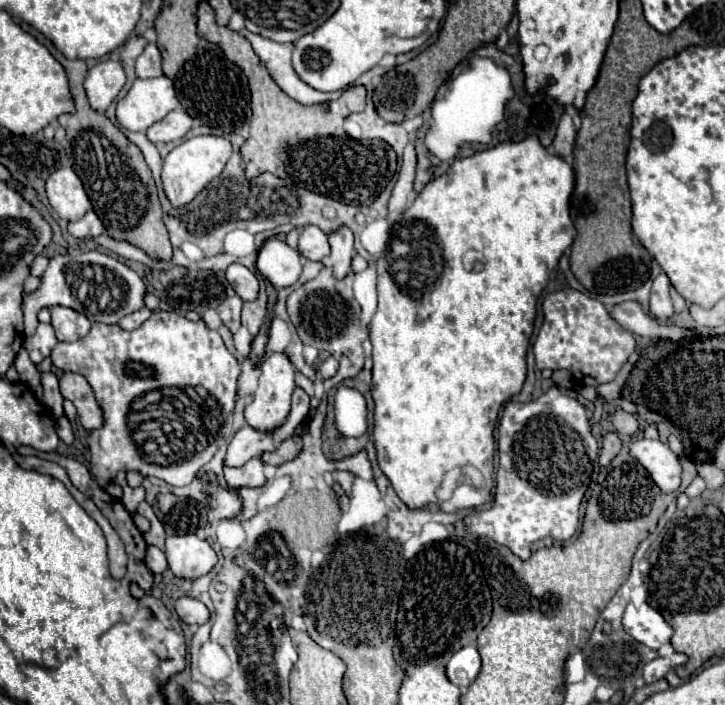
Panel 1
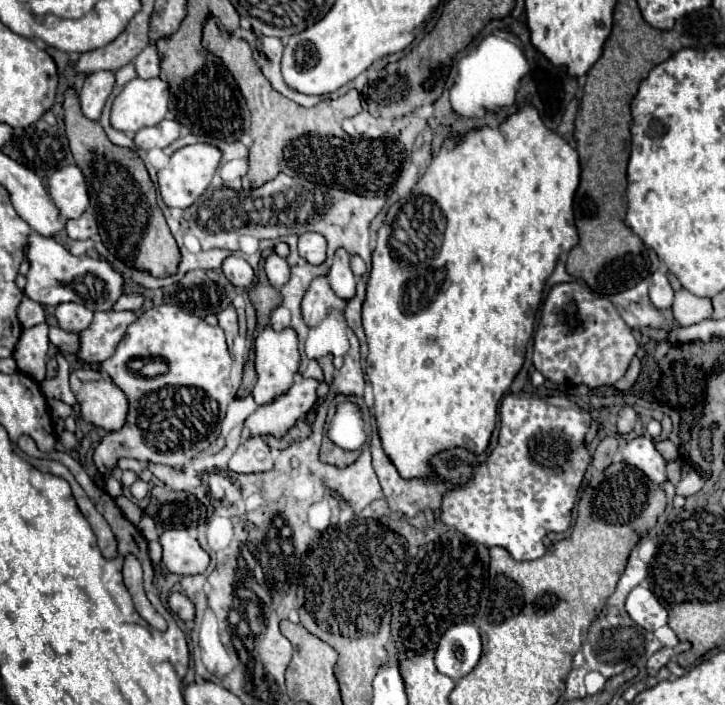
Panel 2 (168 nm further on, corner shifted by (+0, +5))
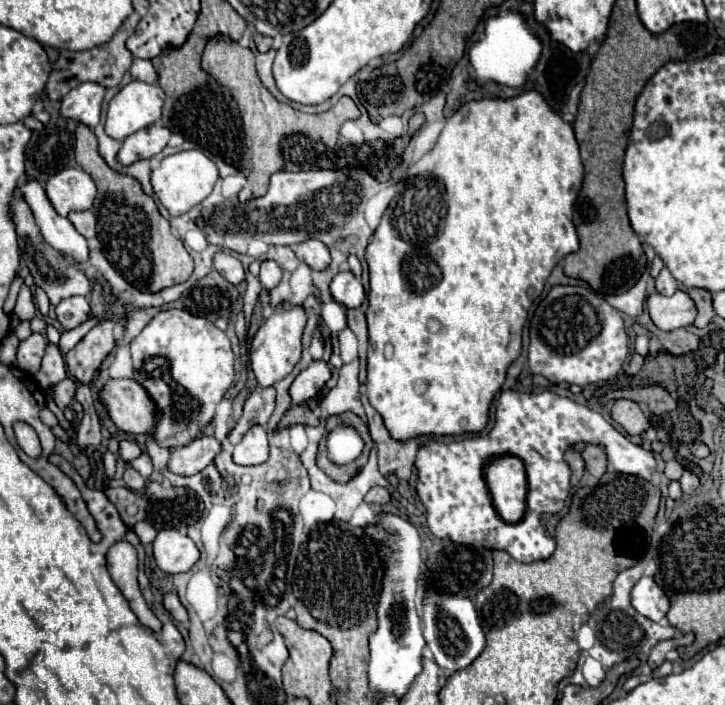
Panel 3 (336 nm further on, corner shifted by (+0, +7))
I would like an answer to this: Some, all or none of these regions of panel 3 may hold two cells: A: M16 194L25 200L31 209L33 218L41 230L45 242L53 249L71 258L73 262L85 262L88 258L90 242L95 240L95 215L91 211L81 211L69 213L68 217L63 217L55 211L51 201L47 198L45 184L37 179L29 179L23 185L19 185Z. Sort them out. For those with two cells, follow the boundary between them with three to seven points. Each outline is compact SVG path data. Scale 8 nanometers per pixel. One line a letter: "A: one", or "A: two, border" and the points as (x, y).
A: two, border (68, 217), (72, 226), (90, 241)

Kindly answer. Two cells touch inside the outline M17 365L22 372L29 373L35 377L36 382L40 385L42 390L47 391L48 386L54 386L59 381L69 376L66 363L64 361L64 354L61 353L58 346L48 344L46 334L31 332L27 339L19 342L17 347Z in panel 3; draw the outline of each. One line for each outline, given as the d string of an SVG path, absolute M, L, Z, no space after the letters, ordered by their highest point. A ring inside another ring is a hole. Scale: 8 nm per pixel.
M31 332L27 339L19 342L17 347L17 365L22 372L37 375L48 346L46 334Z
M48 344L41 363L41 369L35 375L42 390L47 391L48 386L54 386L59 381L69 376L64 354L61 353L58 346Z

